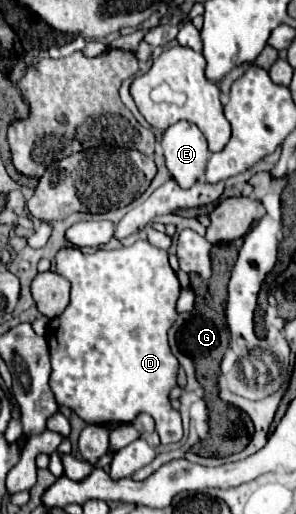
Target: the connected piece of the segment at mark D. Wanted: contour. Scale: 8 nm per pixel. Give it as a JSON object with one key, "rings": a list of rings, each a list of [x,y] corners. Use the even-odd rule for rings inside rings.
{"rings":[[[137,240],[131,246],[123,246],[123,248],[115,248],[115,250],[97,250],[93,254],[85,254],[79,248],[67,246],[67,248],[59,250],[59,254],[57,254],[57,272],[71,282],[71,302],[65,308],[65,312],[59,314],[49,324],[49,330],[47,330],[47,336],[45,336],[47,338],[47,344],[49,344],[49,350],[51,350],[51,368],[53,368],[51,370],[51,378],[49,378],[49,386],[51,386],[51,392],[57,396],[57,404],[59,406],[65,406],[65,408],[71,408],[87,424],[99,424],[99,426],[105,426],[105,424],[119,424],[119,426],[131,424],[139,414],[145,412],[145,414],[149,414],[155,420],[155,432],[159,434],[161,444],[179,442],[183,438],[181,416],[179,416],[177,410],[171,408],[171,400],[169,400],[169,392],[177,384],[179,362],[177,362],[177,358],[173,356],[173,352],[169,348],[167,332],[173,326],[173,322],[177,320],[177,316],[179,316],[179,312],[177,312],[177,300],[179,300],[181,286],[179,286],[179,280],[177,280],[175,270],[169,266],[167,252],[151,246],[147,240]]]}

